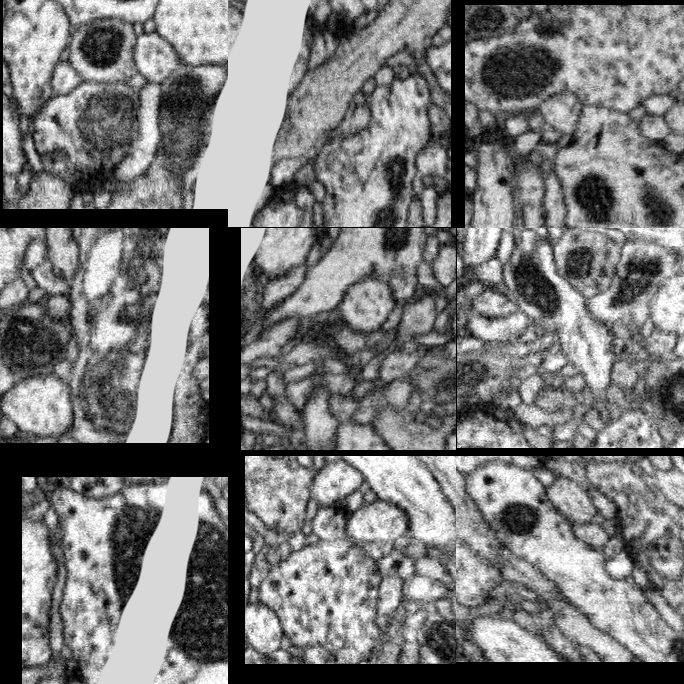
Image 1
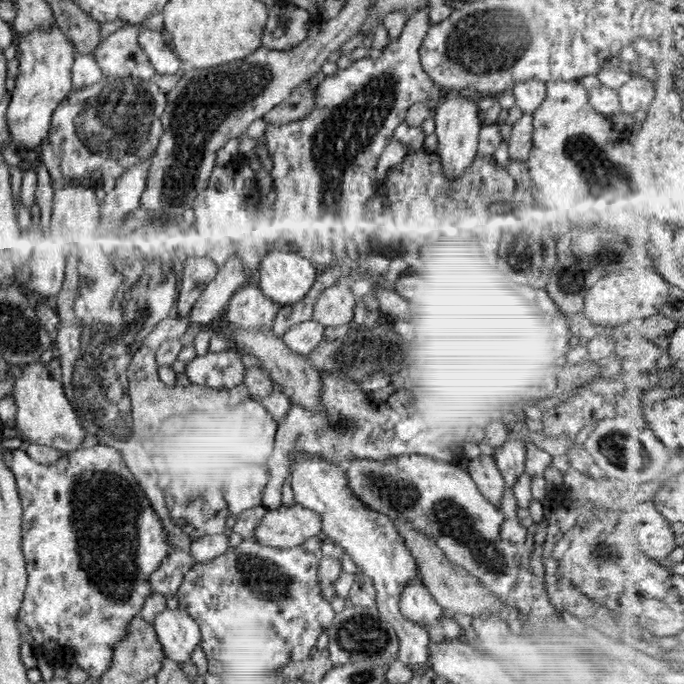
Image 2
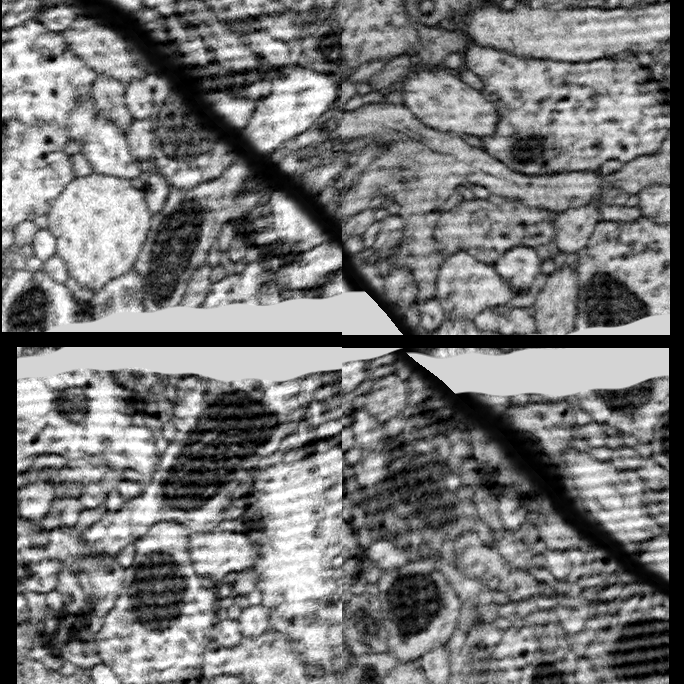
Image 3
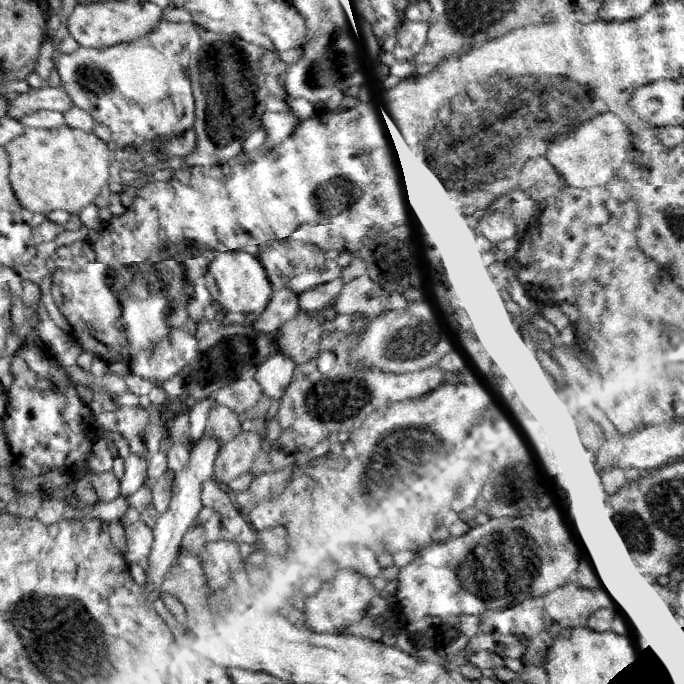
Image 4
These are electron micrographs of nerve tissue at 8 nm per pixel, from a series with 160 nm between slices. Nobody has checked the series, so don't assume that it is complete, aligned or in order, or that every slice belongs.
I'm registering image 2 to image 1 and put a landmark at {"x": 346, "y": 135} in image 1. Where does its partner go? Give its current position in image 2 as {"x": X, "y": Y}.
{"x": 319, "y": 106}

